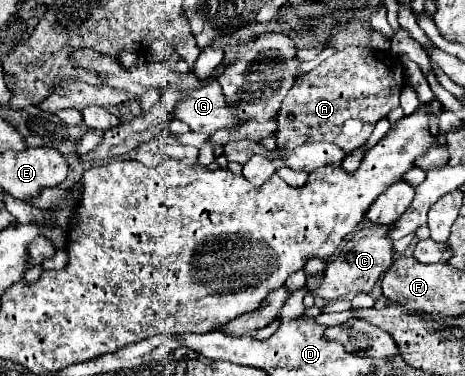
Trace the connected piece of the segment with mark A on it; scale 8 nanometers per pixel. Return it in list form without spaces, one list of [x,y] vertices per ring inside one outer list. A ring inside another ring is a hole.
[[[347,47],[331,57],[331,61],[319,65],[311,73],[295,79],[293,87],[289,89],[281,111],[279,111],[279,131],[277,131],[277,147],[283,151],[293,151],[295,147],[307,141],[331,141],[339,145],[345,153],[359,149],[375,129],[375,123],[391,109],[399,105],[399,95],[405,85],[403,65],[401,61],[391,55],[389,51],[373,51],[363,47]]]

